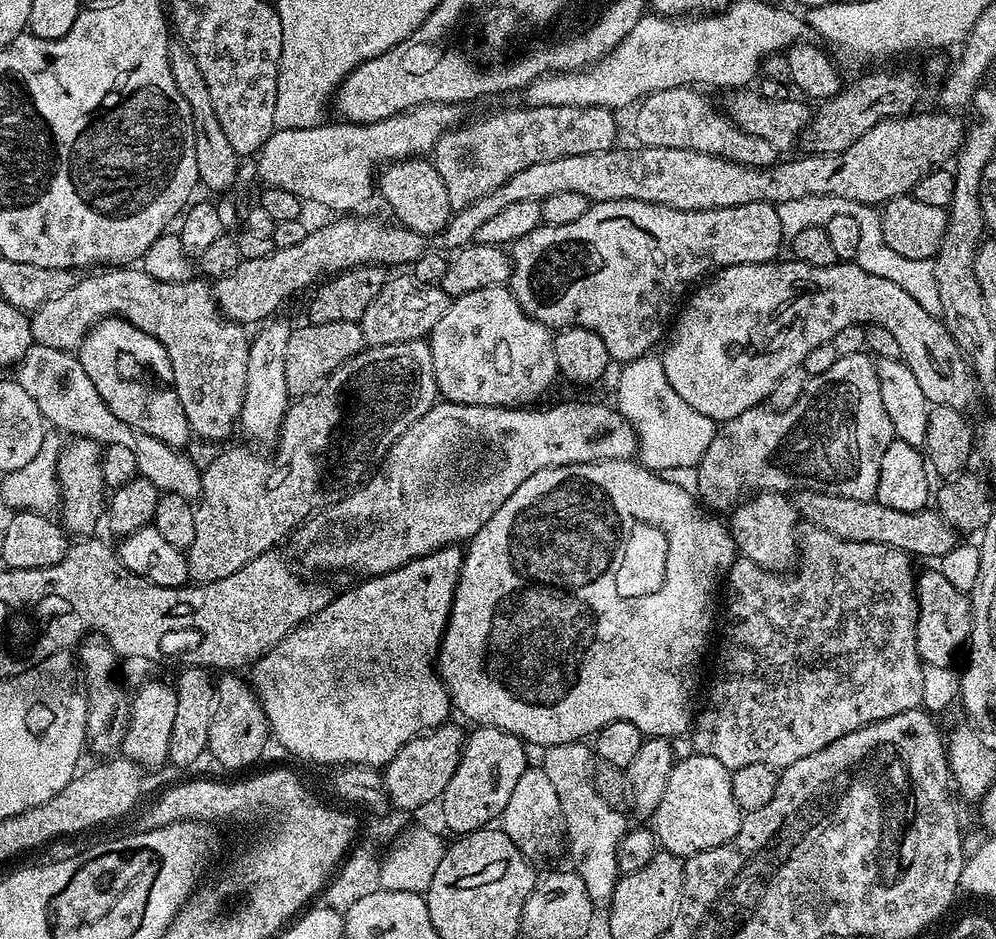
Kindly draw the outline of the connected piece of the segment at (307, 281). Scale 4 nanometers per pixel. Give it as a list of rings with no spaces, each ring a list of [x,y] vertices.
[[[344,214],[339,218],[332,218],[329,224],[324,224],[321,228],[313,227],[308,236],[298,242],[298,246],[277,248],[275,252],[262,258],[241,259],[234,274],[215,281],[216,305],[228,319],[235,320],[238,324],[259,325],[275,317],[279,313],[276,311],[295,292],[308,287],[311,289],[329,274],[347,272],[348,269],[358,268],[362,264],[412,266],[418,258],[422,258],[426,250],[426,238],[422,234],[399,222],[383,224],[380,220],[359,220],[358,217],[356,214]]]

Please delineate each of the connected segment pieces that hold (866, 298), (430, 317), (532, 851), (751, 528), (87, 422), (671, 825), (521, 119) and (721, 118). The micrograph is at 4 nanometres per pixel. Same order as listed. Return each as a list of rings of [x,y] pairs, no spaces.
[[[787,259],[784,262],[775,260],[719,269],[704,282],[704,286],[699,285],[687,297],[677,315],[677,324],[673,325],[674,332],[669,335],[668,348],[662,359],[668,382],[690,407],[718,424],[733,420],[745,410],[759,407],[773,392],[783,374],[801,367],[810,351],[831,343],[840,330],[852,324],[874,324],[888,329],[897,339],[901,359],[909,368],[896,360],[876,360],[878,390],[882,390],[882,406],[886,406],[886,414],[890,414],[895,439],[923,445],[928,408],[920,408],[919,392],[929,405],[952,405],[963,412],[975,402],[980,386],[953,336],[939,317],[927,313],[902,286],[862,270],[853,261],[837,262],[823,272],[812,272],[809,263]]]
[[[393,275],[388,279],[378,298],[374,298],[374,302],[366,308],[364,317],[358,321],[369,345],[425,339],[432,333],[434,326],[438,326],[442,314],[446,314],[450,298],[444,289],[435,284],[422,284],[411,275],[408,276]]]
[[[530,766],[518,778],[518,786],[514,786],[514,794],[510,794],[510,802],[506,802],[506,810],[502,817],[502,827],[510,842],[518,846],[518,850],[529,858],[535,856],[552,856],[563,849],[566,844],[564,835],[564,815],[558,802],[558,794],[554,794],[554,785],[546,778],[543,767]]]
[[[778,492],[757,493],[754,499],[741,501],[731,511],[732,518],[729,518],[728,525],[737,551],[745,559],[772,571],[786,572],[798,560],[800,542],[796,526],[800,523],[800,515],[795,503]]]
[[[34,344],[17,365],[15,372],[16,383],[38,403],[38,408],[49,425],[76,438],[96,440],[102,446],[127,446],[136,459],[137,473],[154,482],[161,493],[182,494],[182,498],[191,501],[199,497],[201,465],[196,465],[188,456],[180,456],[184,454],[170,448],[168,443],[153,435],[142,434],[115,417],[95,388],[94,382],[87,377],[79,357],[72,352]]]
[[[691,754],[677,759],[670,770],[670,782],[662,793],[656,811],[650,820],[650,827],[656,833],[659,847],[663,851],[681,858],[722,846],[738,834],[742,813],[738,802],[734,802],[732,773],[718,758]]]
[[[519,106],[520,108],[508,108],[505,112],[496,112],[493,116],[484,116],[481,120],[476,120],[473,124],[467,122],[451,128],[449,132],[444,132],[442,138],[436,143],[434,149],[434,163],[442,182],[446,186],[446,194],[450,194],[450,206],[453,210],[459,210],[470,206],[472,202],[478,202],[490,190],[495,190],[497,186],[502,186],[506,178],[518,174],[518,170],[526,170],[526,166],[535,166],[537,162],[550,162],[550,158],[566,158],[570,154],[594,154],[598,150],[606,150],[617,143],[616,140],[616,116],[617,113],[611,108],[583,108],[582,106]]]
[[[692,86],[651,92],[639,101],[636,112],[636,136],[645,148],[689,148],[711,156],[721,156],[751,168],[771,168],[777,163],[778,153],[766,138],[746,134],[727,115],[722,114],[703,96],[703,91]]]

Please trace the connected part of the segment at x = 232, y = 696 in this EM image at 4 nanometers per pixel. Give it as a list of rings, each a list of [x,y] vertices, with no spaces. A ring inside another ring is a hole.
[[[224,674],[216,680],[216,709],[214,710],[214,722],[210,722],[210,738],[208,739],[207,755],[213,756],[224,768],[248,768],[260,760],[260,755],[270,744],[270,729],[268,727],[268,715],[249,681],[244,680],[240,674]]]

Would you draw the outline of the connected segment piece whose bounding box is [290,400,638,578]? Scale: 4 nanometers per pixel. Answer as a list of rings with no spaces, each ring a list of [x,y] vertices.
[[[574,400],[570,404],[556,404],[553,408],[540,408],[529,410],[524,406],[514,408],[502,408],[491,404],[453,404],[451,402],[437,402],[414,426],[407,430],[392,443],[392,449],[384,457],[378,470],[373,471],[365,479],[364,483],[355,492],[349,492],[329,508],[322,509],[314,516],[308,517],[291,537],[290,544],[296,547],[296,552],[300,555],[300,560],[308,568],[317,568],[320,572],[357,572],[357,577],[367,578],[369,576],[381,576],[384,572],[389,572],[395,568],[400,568],[406,562],[422,558],[426,554],[436,552],[439,548],[449,546],[460,546],[472,539],[494,518],[498,506],[530,478],[530,474],[538,474],[538,470],[546,470],[550,466],[566,466],[567,464],[585,464],[586,462],[598,462],[599,460],[631,460],[637,455],[637,435],[631,424],[625,419],[622,413],[615,407],[607,408],[604,404],[583,404],[580,400]]]

